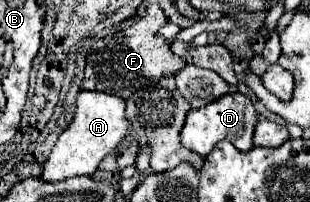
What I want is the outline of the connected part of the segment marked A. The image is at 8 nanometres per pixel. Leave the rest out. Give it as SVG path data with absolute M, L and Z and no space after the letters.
M81 90L77 98L77 114L67 130L59 136L55 148L51 150L41 180L45 182L61 182L73 176L91 176L99 162L111 154L117 144L127 138L131 132L131 122L125 118L125 100L121 96Z

